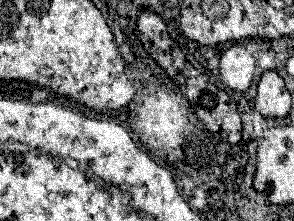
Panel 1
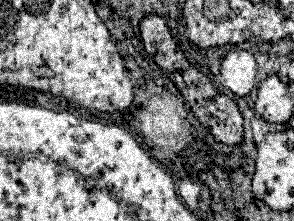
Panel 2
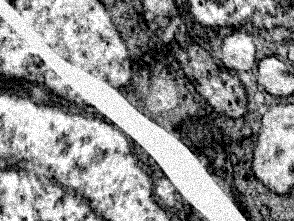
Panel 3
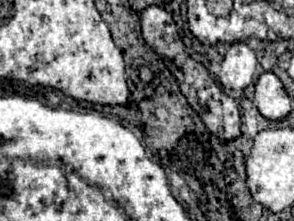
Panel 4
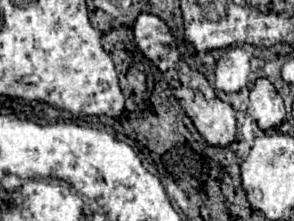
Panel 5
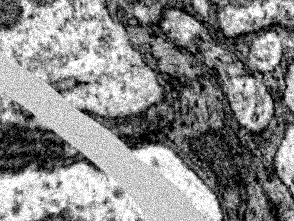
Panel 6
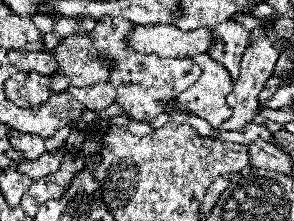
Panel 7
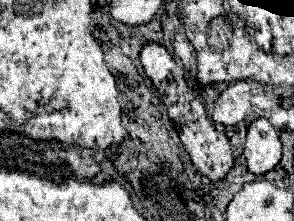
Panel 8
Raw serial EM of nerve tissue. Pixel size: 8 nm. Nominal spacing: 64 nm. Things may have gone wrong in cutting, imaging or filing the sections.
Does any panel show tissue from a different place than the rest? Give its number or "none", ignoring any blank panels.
7

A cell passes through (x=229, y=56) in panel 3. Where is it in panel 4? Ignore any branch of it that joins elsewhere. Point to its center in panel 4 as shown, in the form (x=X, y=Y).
(x=238, y=67)

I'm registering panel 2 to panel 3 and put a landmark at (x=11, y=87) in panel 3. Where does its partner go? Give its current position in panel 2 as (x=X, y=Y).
(x=22, y=101)

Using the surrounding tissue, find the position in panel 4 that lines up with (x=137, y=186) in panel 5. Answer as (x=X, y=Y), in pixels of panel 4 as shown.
(x=140, y=180)

